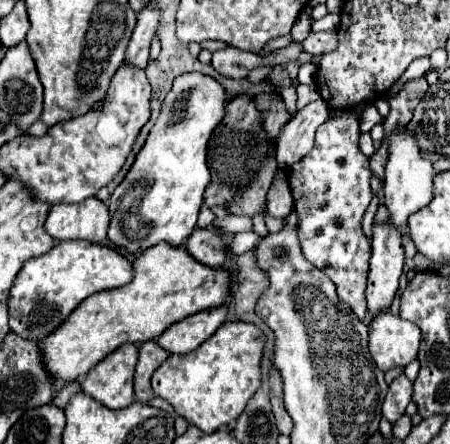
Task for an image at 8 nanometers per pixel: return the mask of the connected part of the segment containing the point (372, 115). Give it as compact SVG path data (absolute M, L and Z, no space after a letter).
M369 106L369 108L363 110L363 114L361 114L359 128L361 128L361 132L369 132L369 130L371 130L375 124L379 124L379 122L383 122L383 118L379 116L377 108L375 108L375 106Z

